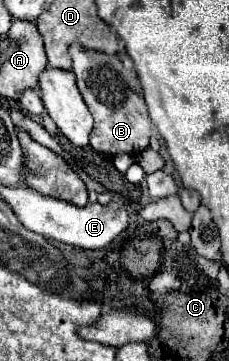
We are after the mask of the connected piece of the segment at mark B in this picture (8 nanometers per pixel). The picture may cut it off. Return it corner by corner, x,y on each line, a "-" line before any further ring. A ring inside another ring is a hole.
80,44
70,46
70,56
74,62
72,72
76,74
76,84
94,116
94,130
90,134
92,148
106,156
116,156
120,152
140,154
142,150
146,150
152,124
136,72
124,68
118,56
106,56
94,50
86,50

